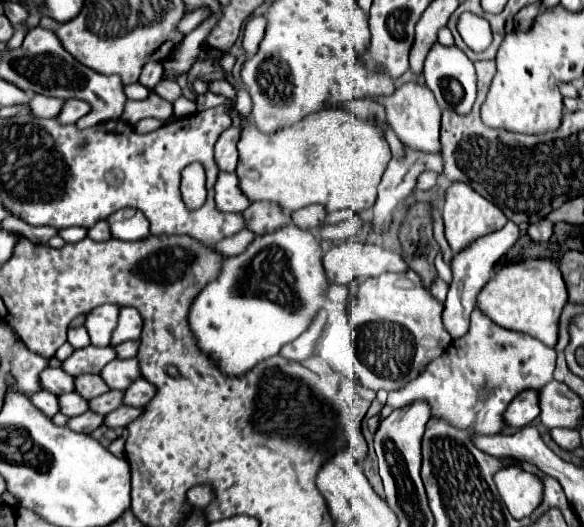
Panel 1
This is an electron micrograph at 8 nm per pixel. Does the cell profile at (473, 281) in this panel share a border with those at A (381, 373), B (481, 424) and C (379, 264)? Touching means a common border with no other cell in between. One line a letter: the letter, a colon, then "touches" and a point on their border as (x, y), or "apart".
A: touches (443, 323)
B: touches (468, 326)
C: apart

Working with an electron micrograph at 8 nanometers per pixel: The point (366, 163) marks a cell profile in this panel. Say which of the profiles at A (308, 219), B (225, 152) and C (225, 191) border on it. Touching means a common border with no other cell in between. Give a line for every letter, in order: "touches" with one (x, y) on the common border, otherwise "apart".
A: touches (310, 205)
B: touches (237, 149)
C: touches (240, 187)

